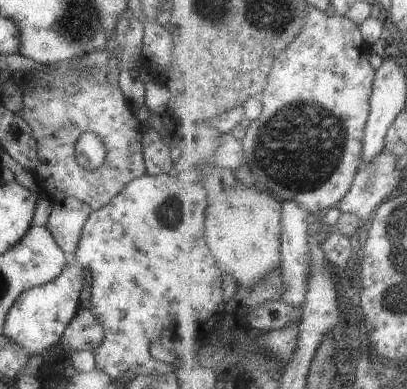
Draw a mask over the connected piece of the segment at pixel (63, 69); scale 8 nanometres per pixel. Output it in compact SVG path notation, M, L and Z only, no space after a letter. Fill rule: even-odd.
M79 59L46 63L48 73L28 72L35 77L35 85L40 85L26 86L28 89L23 91L25 113L22 117L34 131L38 156L34 175L41 189L54 191L60 197L76 198L91 210L97 210L120 193L129 181L145 173L140 145L143 131L135 122L134 109L124 99L120 88L106 82L106 68L74 69L70 61ZM84 132L95 133L105 149L104 161L92 171L83 170L75 162L75 141Z

